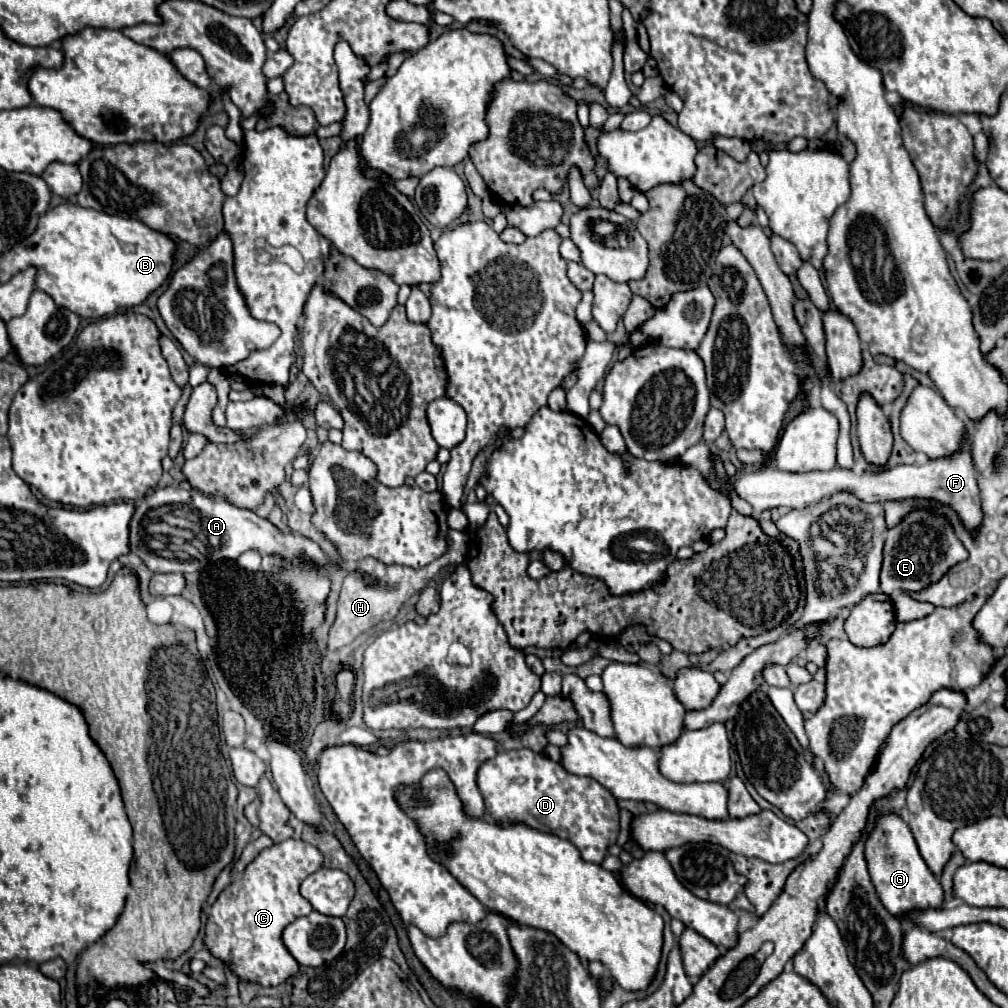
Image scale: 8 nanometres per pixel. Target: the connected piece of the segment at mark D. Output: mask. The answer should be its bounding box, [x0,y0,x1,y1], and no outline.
[478,748,620,864]

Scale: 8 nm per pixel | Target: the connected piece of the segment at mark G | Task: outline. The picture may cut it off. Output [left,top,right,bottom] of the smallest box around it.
[866,816,944,916]

